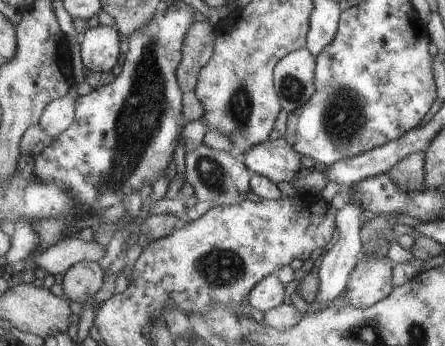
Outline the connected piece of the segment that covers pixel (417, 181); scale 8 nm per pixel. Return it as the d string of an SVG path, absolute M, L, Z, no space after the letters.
M427 151L411 154L401 160L388 174L405 191L418 191L427 184Z

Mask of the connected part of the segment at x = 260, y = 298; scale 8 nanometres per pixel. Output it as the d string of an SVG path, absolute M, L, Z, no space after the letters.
M272 273L257 284L257 287L249 294L249 302L252 306L264 313L280 306L286 302L290 292L286 289L287 285L280 280L277 273Z

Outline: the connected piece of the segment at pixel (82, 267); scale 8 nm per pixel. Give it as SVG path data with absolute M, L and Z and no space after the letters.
M84 261L64 275L64 296L70 301L87 304L102 290L108 272L98 261Z

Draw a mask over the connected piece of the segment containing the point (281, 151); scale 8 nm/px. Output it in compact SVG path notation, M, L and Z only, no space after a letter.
M283 136L281 139L270 139L254 147L246 154L244 160L255 174L267 176L282 184L292 182L294 178L306 172L302 166L302 156L287 137Z

